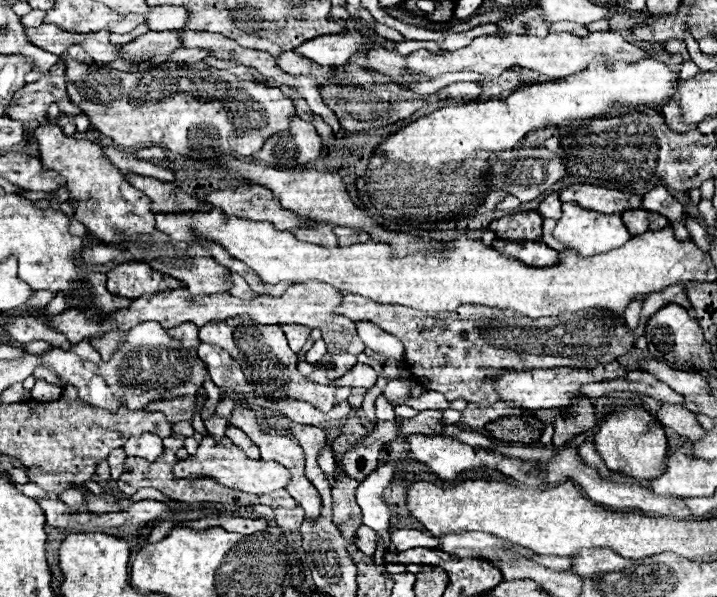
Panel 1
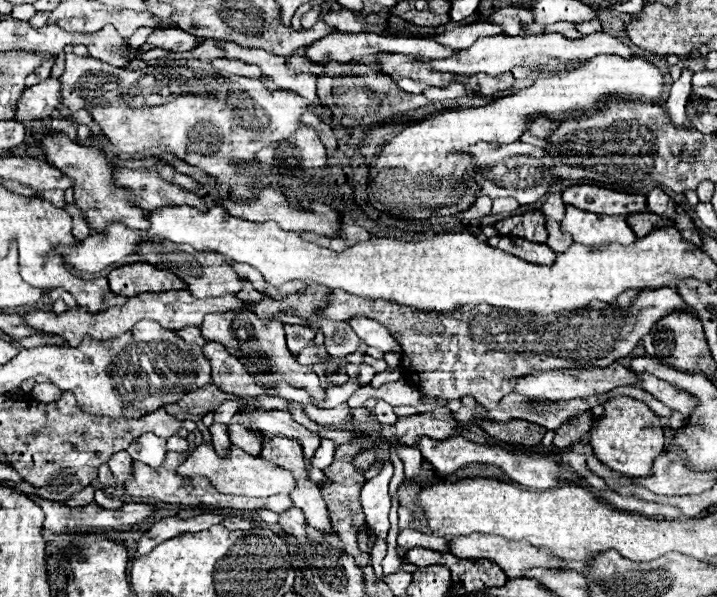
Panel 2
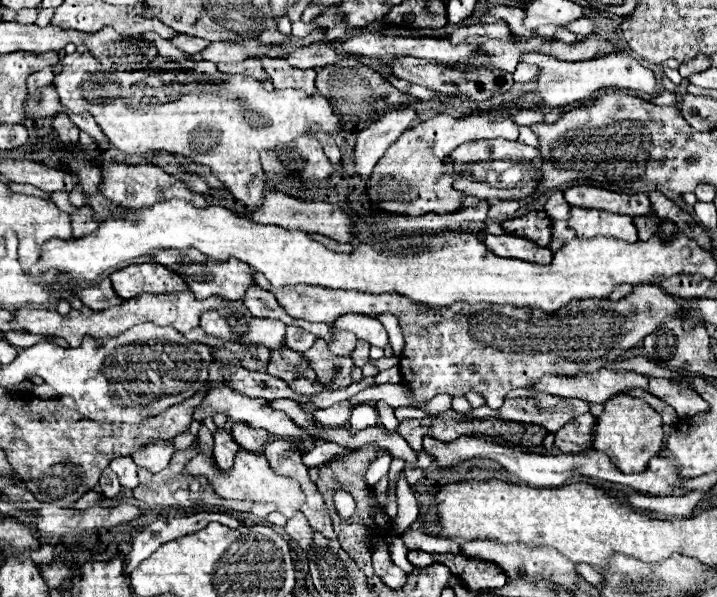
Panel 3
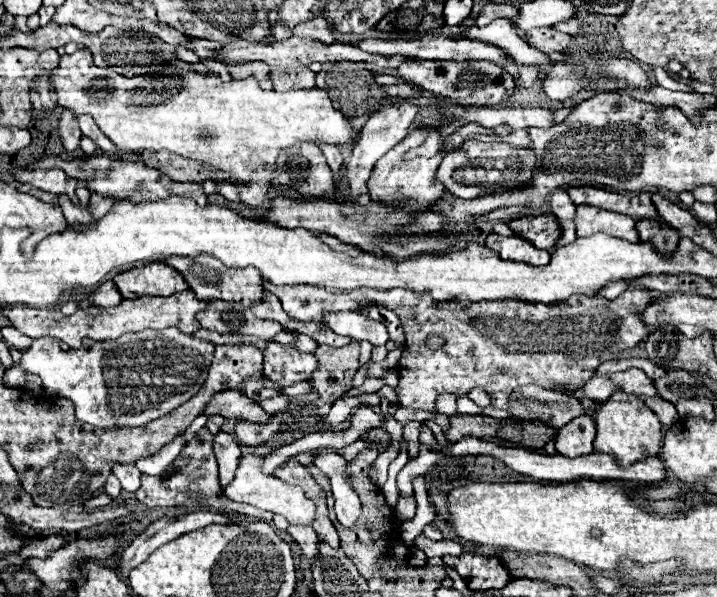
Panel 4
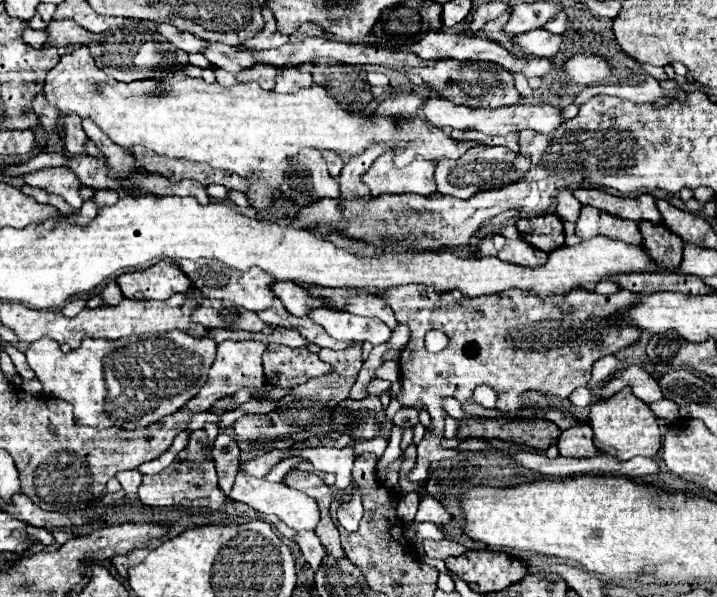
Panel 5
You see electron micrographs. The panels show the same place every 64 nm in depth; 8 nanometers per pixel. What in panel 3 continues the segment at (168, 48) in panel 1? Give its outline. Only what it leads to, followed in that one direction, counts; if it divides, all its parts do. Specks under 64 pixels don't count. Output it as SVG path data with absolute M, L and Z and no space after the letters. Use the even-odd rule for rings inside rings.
M176 34L172 38L172 44L176 44L180 50L184 50L188 54L200 54L200 50L204 50L204 46L208 46L206 40L200 40L196 36L186 36L186 34Z

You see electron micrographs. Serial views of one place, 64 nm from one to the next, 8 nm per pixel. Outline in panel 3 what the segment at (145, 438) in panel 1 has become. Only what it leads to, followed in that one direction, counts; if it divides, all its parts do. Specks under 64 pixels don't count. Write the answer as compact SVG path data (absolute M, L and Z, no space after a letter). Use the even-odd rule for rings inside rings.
M154 442L154 444L144 446L138 452L134 452L132 460L138 464L138 468L146 468L152 474L156 474L168 466L174 452L176 452L176 448L172 442Z

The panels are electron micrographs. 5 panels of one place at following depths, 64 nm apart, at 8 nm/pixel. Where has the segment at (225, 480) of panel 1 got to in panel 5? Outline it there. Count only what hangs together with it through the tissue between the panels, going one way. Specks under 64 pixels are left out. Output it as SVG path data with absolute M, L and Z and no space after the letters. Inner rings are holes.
M238 472L230 496L232 496L232 500L248 504L250 508L254 508L254 510L258 510L262 514L278 516L288 528L298 530L298 532L300 530L314 530L316 524L320 522L320 512L318 512L316 500L306 496L300 490L294 490L294 488L286 486L284 482L266 482L264 478L252 478L252 476L244 474L244 472Z

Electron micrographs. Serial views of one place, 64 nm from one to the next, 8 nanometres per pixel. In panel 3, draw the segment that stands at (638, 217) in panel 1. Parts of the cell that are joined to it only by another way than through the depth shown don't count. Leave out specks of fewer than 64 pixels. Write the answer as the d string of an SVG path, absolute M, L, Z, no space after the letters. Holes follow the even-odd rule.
M648 216L648 218L634 218L634 226L638 228L638 238L646 240L650 236L654 236L658 232L658 218L656 216Z

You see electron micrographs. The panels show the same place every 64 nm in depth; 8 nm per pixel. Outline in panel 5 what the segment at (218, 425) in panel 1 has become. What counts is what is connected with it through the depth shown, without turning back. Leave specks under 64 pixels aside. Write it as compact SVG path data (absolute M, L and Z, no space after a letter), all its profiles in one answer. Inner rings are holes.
M218 434L216 442L214 442L214 464L216 464L216 472L218 472L218 484L220 490L230 498L230 490L234 486L234 478L238 474L238 464L240 464L240 448L238 444L226 436L226 434Z

